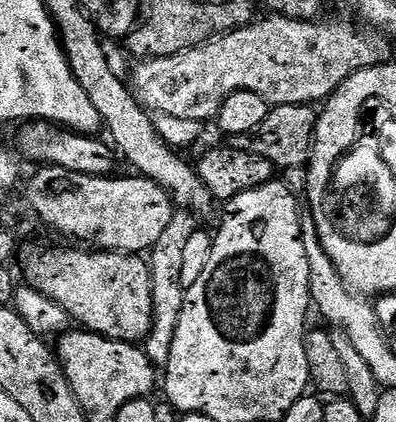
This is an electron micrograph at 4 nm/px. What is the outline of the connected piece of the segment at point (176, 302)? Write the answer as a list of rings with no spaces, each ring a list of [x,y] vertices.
[[[176,211],[173,221],[167,224],[166,231],[159,236],[150,250],[150,268],[152,271],[152,294],[154,311],[152,312],[152,329],[142,342],[145,355],[157,367],[167,366],[170,359],[170,347],[174,343],[174,331],[178,331],[178,319],[184,306],[182,285],[182,263],[185,261],[186,245],[190,237],[198,230],[197,218],[188,211]]]

